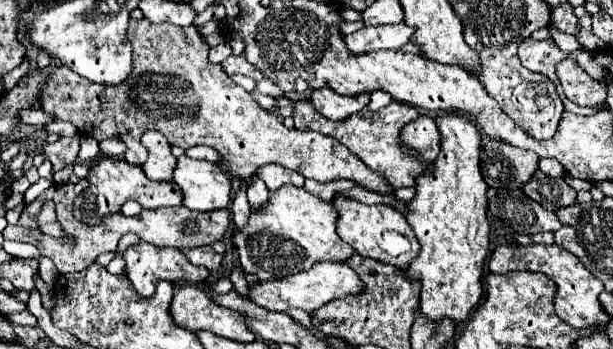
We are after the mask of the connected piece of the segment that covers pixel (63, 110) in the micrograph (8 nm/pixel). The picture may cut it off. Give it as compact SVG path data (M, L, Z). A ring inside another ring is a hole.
M131 19L127 37L133 45L133 71L131 77L125 79L121 85L101 87L95 83L65 83L65 75L59 75L59 67L49 75L47 83L41 91L41 109L55 117L55 121L69 121L73 123L79 133L89 135L97 141L119 137L125 145L125 161L133 165L142 165L148 157L147 150L141 144L141 135L149 129L161 131L169 145L177 145L183 149L189 149L193 145L211 145L223 155L223 169L227 169L233 177L251 177L255 171L265 163L279 163L291 171L301 173L307 179L315 179L321 183L337 181L337 179L351 179L359 187L381 193L381 195L393 195L393 189L385 185L385 179L377 173L373 173L363 161L359 161L349 149L339 145L337 139L321 135L317 131L297 131L287 129L281 119L263 107L257 105L257 101L239 85L235 85L229 75L223 71L221 65L211 65L207 55L209 47L201 41L199 31L195 25L189 27L177 27L169 23L153 25L147 19Z

